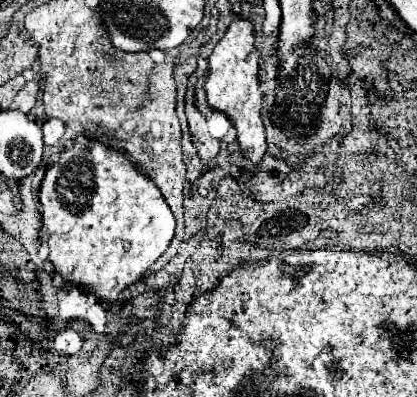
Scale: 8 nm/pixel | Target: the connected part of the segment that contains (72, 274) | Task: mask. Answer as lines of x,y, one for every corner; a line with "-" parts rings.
97,137
75,141
71,149
61,153
59,161
45,171
39,201
43,205
39,237
49,245
49,261
53,263
55,273
69,285
87,285
99,301
119,303
119,293
149,271
149,267
169,249
175,235
175,217
157,185
153,185
153,179
143,171
137,171
137,165
133,165
125,151
115,149

